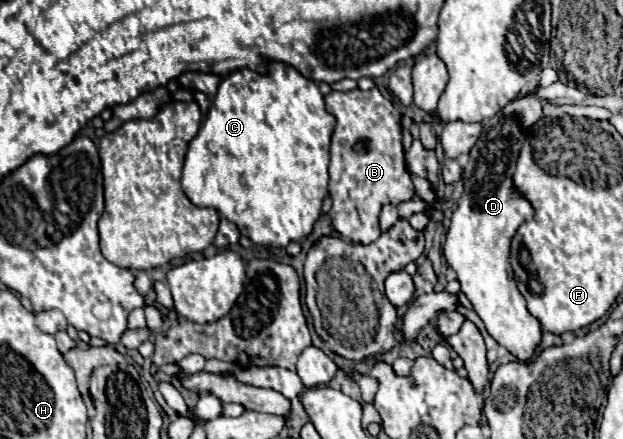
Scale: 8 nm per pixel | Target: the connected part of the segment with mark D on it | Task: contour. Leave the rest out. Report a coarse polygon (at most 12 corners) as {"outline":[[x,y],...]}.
{"outline":[[543,104],[483,122],[443,246],[485,330],[519,362],[543,328],[509,264],[533,218],[511,176]]}

